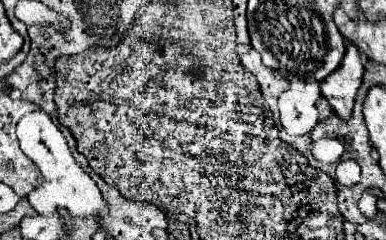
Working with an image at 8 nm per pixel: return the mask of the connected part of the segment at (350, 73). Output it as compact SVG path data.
M347 44L347 52L333 74L329 74L321 82L321 94L327 98L335 114L343 120L351 116L351 108L355 102L357 88L361 86L361 76L363 76L363 64L361 64L361 54L359 48Z

